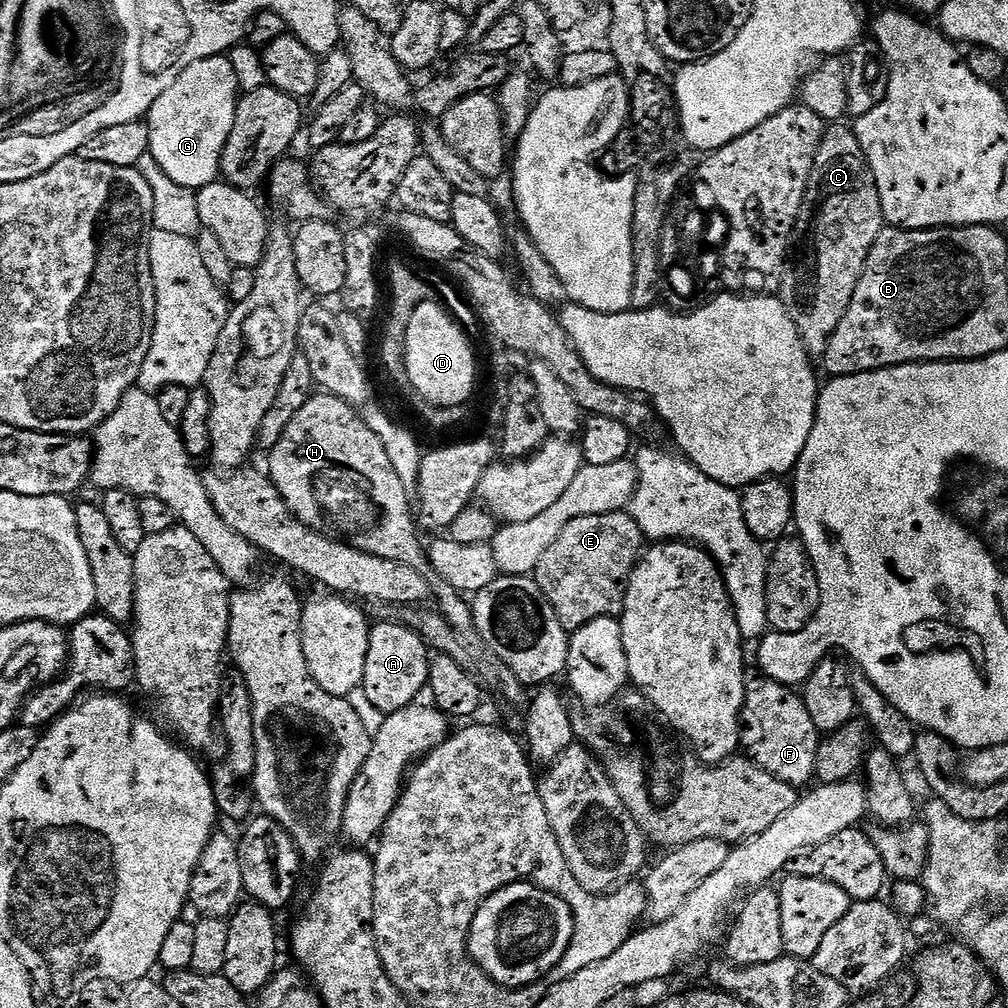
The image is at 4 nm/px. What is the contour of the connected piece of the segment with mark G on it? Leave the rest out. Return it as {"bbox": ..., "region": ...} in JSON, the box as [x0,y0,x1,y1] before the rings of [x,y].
{"bbox":[146,56,241,190],"region":[[[211,56],[186,66],[186,70],[174,78],[174,86],[154,102],[146,117],[150,152],[174,182],[193,190],[217,183],[220,155],[230,138],[241,92],[229,57]]]}

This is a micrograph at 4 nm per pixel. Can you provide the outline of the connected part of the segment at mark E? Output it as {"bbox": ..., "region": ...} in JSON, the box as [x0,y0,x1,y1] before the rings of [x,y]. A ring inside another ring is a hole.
{"bbox":[534,511,646,634],"region":[[[631,511],[590,514],[582,518],[574,518],[574,522],[570,522],[570,526],[566,526],[562,534],[554,538],[550,550],[546,550],[542,558],[538,558],[534,579],[542,590],[546,602],[554,606],[554,614],[558,614],[558,622],[562,622],[566,631],[573,634],[596,618],[619,617],[624,610],[624,589],[628,587],[628,580],[645,548],[646,537],[642,534],[638,522],[632,517]]]}

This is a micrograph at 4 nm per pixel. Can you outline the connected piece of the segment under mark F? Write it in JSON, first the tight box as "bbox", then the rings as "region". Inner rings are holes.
{"bbox":[744,670,822,790],"region":[[[759,670],[749,671],[744,678],[746,712],[760,727],[760,741],[751,753],[754,763],[792,788],[804,790],[813,783],[816,774],[816,755],[822,734],[814,726],[810,710],[806,710],[803,695],[794,689],[782,682],[774,682],[774,678]]]}

